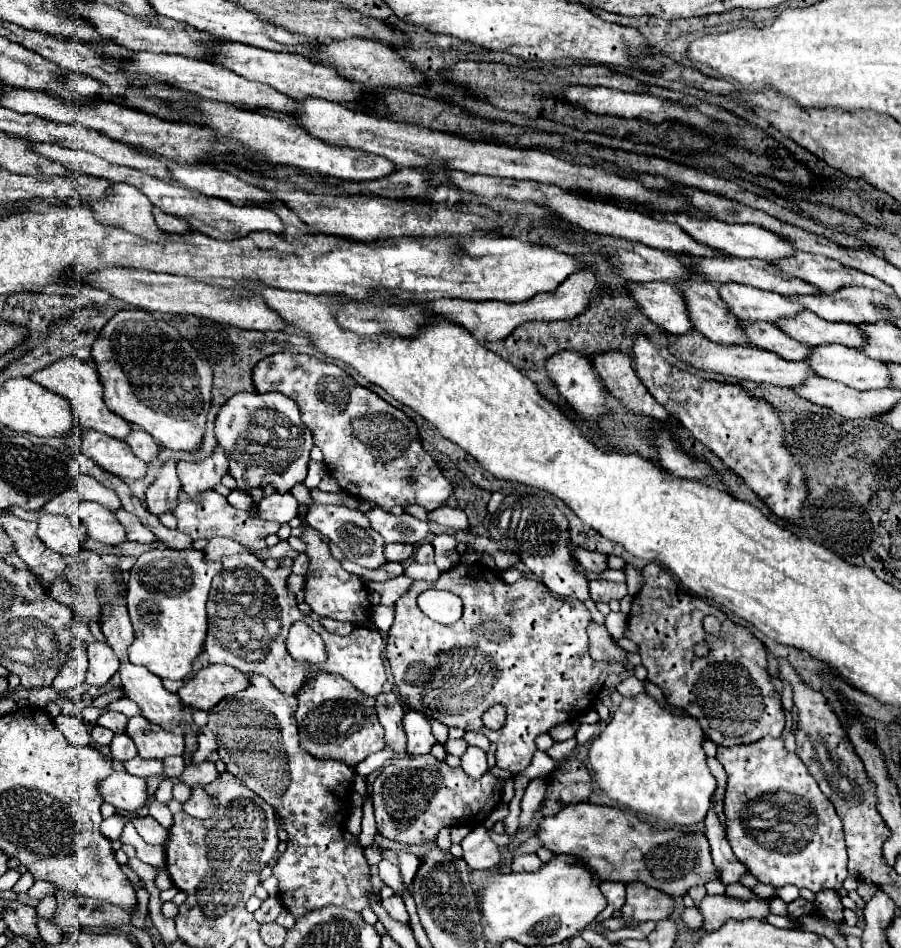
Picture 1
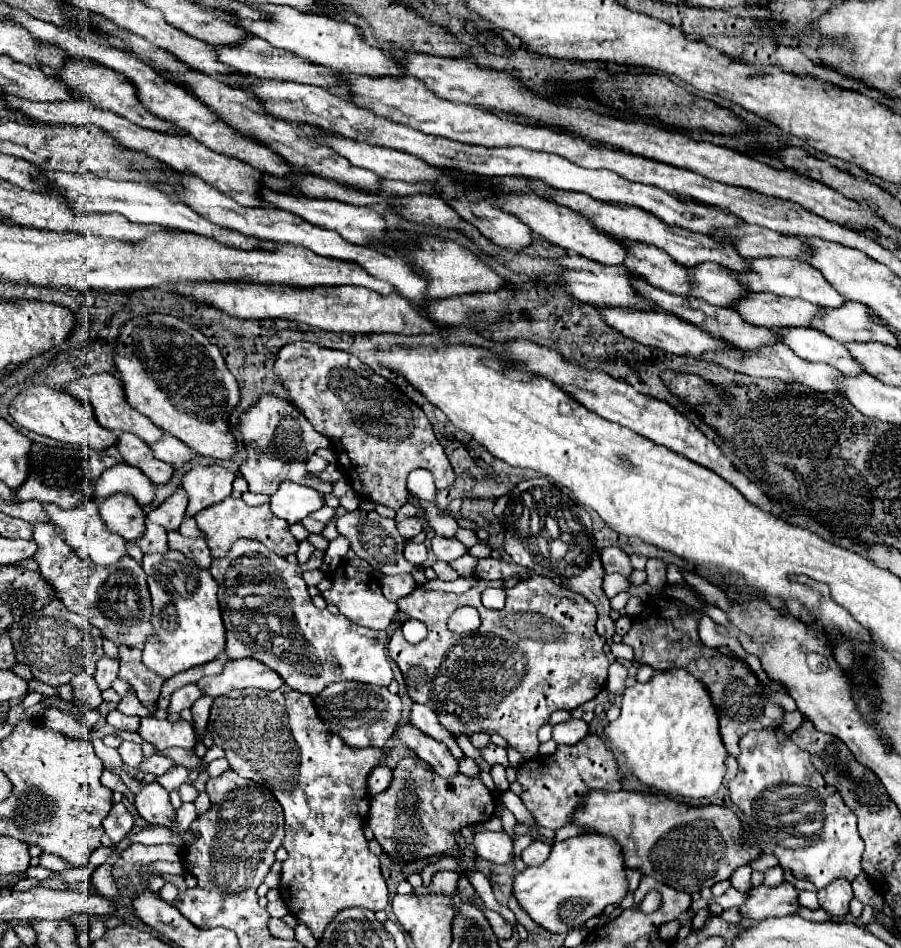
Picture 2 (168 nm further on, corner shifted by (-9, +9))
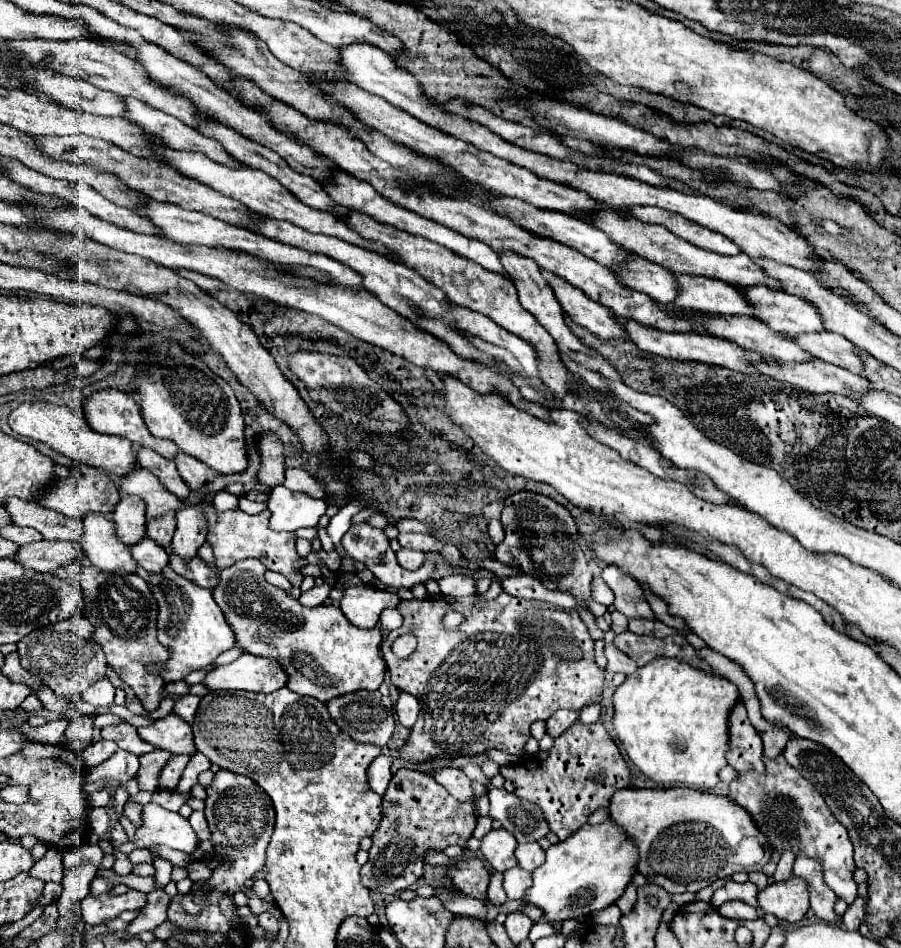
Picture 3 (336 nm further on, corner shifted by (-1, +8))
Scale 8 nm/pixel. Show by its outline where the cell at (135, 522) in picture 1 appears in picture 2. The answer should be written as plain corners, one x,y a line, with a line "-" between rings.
149,520
145,522
145,534
141,538
137,538
135,544
143,552
167,552
169,550
165,528
161,528
157,524
149,524

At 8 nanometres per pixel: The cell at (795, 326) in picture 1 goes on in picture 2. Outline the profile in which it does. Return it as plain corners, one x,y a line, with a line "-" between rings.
751,294
735,308
747,322
765,328
809,328
811,320
821,316
821,308
801,298
775,294

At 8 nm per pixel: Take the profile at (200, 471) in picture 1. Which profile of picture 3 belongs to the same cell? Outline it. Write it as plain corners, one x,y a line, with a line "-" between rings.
191,505
177,513
177,531
173,535
171,553
181,559
193,559
197,549
205,543
207,527
203,517
203,505

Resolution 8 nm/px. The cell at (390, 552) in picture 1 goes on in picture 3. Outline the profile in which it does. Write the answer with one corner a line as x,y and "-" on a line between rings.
401,549
397,553
397,561
403,569
409,569
409,571
417,571
423,561
425,561
425,555
421,551
409,551
409,549

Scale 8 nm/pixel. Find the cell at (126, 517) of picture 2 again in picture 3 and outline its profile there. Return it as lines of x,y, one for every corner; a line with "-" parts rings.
137,495
123,497
117,503
111,517
113,517
115,529
117,529
117,537
125,545
135,545
137,541
141,541
145,537
147,517
145,517
145,501
141,501
141,497
137,497

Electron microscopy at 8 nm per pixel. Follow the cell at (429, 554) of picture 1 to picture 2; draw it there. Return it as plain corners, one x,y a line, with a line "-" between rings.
435,536
431,540
431,550
439,560
445,562
453,562
467,552
467,548
457,538
443,538
443,536

